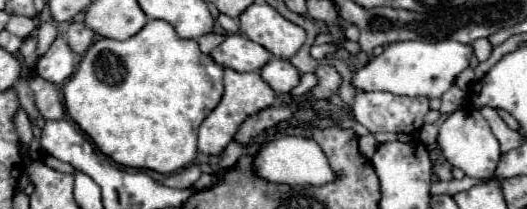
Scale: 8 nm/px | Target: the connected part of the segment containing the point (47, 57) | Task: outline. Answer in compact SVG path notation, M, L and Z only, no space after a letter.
M58 35L50 45L50 49L36 63L36 73L46 81L52 81L54 85L60 85L74 73L74 67L76 55L72 53L66 39Z

